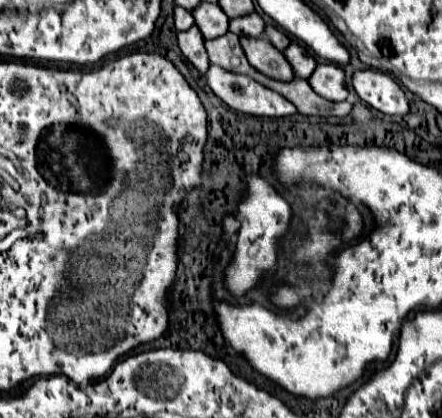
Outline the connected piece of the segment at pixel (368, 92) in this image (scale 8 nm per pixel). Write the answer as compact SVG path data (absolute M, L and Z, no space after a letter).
M375 69L357 71L353 75L353 87L365 103L369 103L373 109L385 115L407 115L409 113L409 101L403 89L387 73L381 73Z

